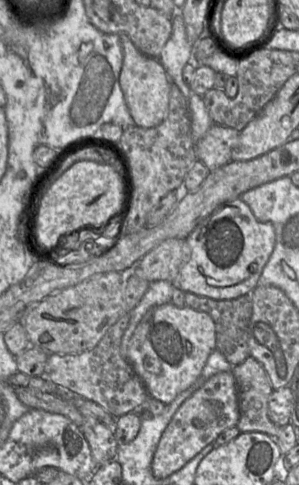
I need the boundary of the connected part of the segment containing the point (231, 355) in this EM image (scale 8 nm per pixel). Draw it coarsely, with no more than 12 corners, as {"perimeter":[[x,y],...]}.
{"perimeter":[[185,292],[215,323],[216,349],[233,366],[249,354],[251,294],[215,300]]}

